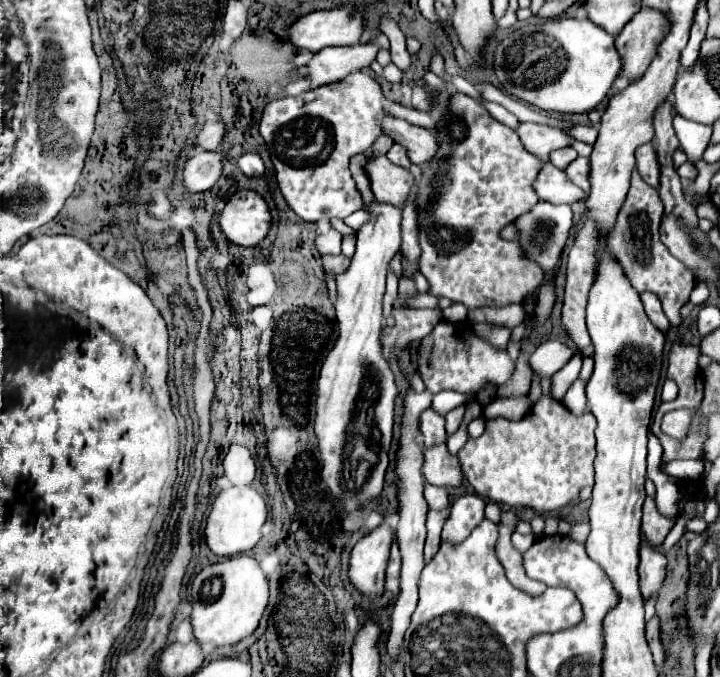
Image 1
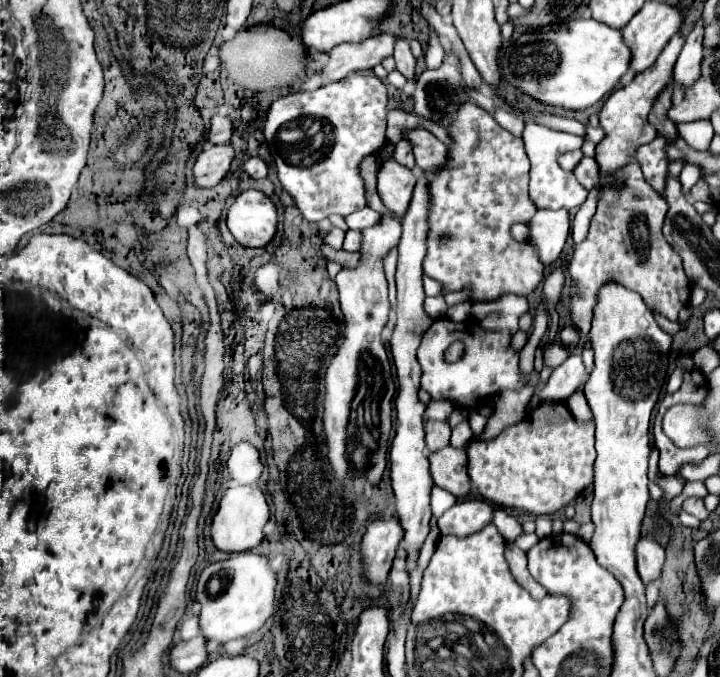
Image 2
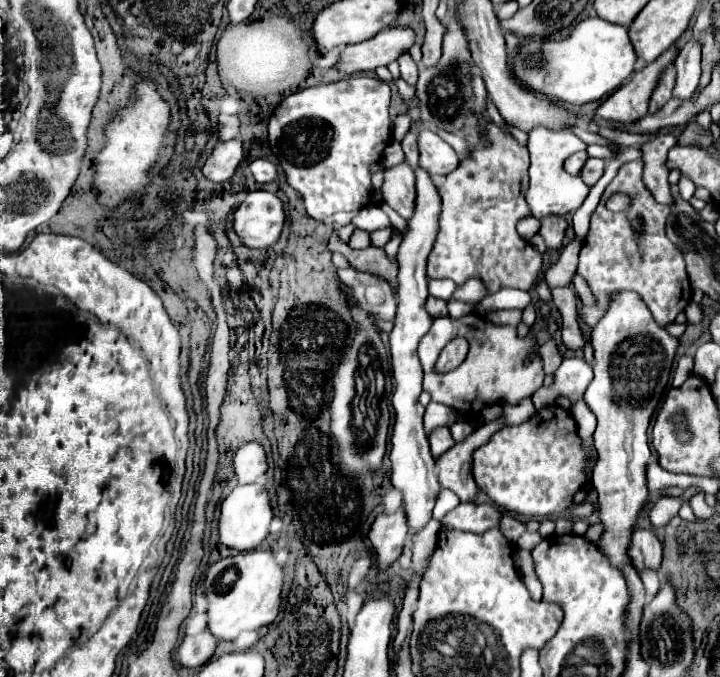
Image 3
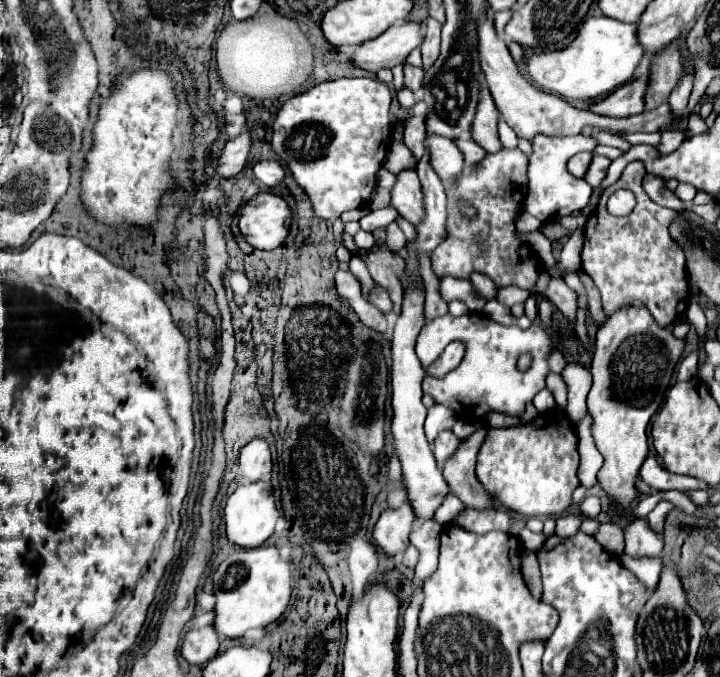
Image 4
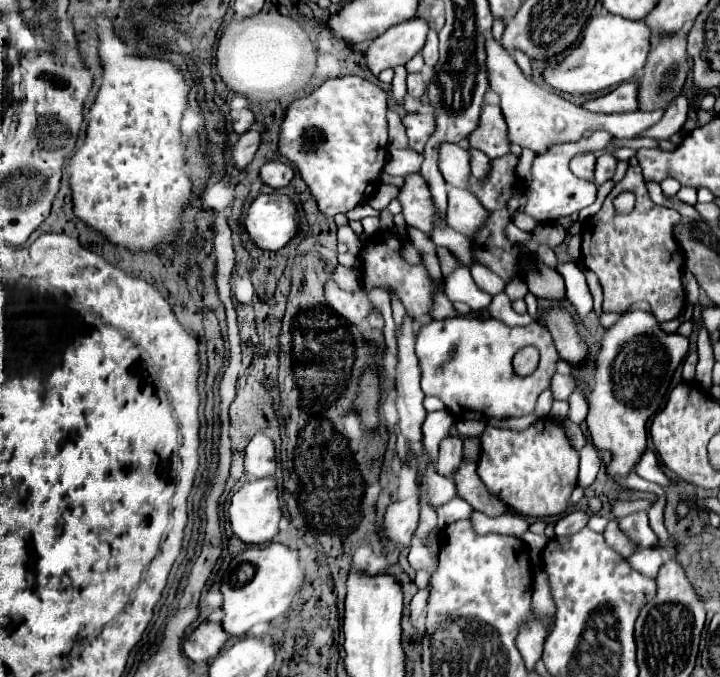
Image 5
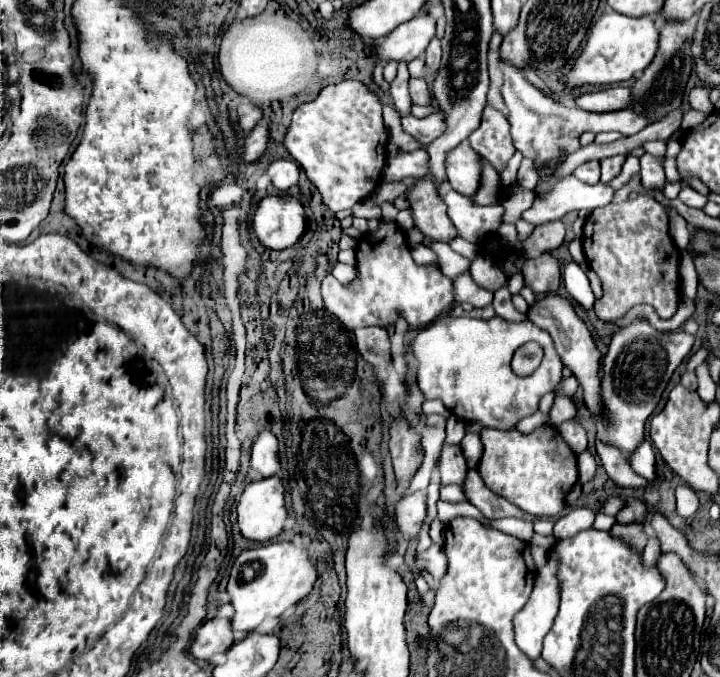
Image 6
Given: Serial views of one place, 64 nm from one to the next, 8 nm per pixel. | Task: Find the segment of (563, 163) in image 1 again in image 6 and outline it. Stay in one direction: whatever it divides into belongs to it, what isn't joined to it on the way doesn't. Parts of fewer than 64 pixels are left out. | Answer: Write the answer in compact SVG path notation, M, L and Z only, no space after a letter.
M590 160L588 164L576 168L574 176L586 184L598 184L600 182L600 162L594 162Z

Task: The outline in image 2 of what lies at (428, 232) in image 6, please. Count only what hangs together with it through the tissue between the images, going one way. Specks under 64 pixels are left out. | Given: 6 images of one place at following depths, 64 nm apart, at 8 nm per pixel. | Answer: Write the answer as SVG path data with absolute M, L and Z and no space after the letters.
M388 160L380 166L378 172L378 194L382 202L396 212L400 218L408 210L408 200L412 200L416 178L414 174L404 168L402 164L396 164L396 160Z

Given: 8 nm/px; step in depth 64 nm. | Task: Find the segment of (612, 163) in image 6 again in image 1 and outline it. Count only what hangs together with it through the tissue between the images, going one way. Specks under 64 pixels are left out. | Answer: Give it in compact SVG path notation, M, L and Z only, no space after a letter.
M576 158L568 168L566 168L566 174L568 178L578 184L584 192L590 190L590 158Z

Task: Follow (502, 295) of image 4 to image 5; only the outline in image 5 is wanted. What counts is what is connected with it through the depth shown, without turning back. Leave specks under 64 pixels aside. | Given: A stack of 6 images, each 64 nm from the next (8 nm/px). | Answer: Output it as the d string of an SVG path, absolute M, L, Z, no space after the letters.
M510 280L506 284L504 292L510 296L510 300L516 300L516 298L524 298L524 294L528 292L528 288L526 288L524 280Z

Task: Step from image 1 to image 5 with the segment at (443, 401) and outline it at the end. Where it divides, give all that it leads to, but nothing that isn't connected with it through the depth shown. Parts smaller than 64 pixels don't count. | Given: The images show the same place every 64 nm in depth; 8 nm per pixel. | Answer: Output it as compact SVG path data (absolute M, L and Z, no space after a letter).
M440 410L440 412L430 412L422 424L424 452L432 464L436 464L440 440L444 440L444 436L448 436L452 422L454 422L454 416L448 410Z

